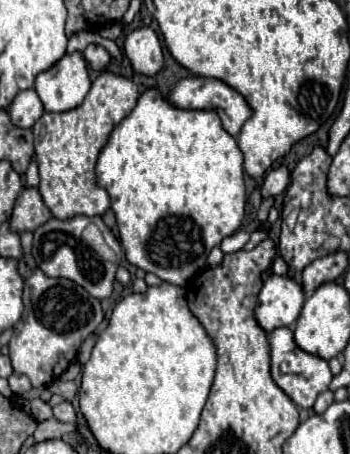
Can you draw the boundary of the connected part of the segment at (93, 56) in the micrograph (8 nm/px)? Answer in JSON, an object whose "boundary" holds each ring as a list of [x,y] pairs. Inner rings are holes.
{"boundary":[[[90,44],[84,50],[84,58],[88,60],[92,70],[104,70],[108,66],[108,62],[110,62],[110,54],[106,52],[106,48],[102,48],[98,44]]]}

